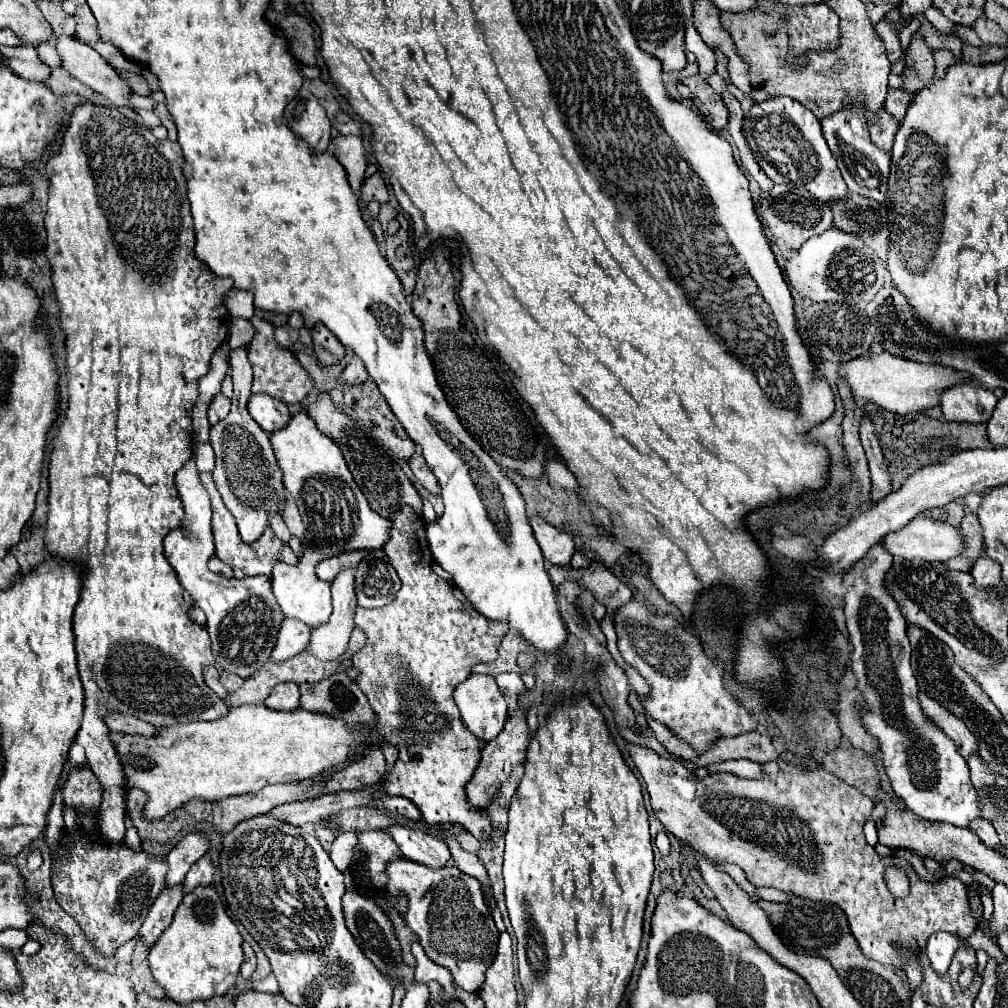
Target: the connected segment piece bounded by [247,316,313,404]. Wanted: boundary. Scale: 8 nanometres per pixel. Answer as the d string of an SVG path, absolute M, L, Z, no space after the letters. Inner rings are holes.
M253 316L251 324L255 326L255 338L248 345L247 352L250 363L253 363L252 392L269 394L285 404L299 404L313 390L313 380L309 378L309 390L307 390L307 370L299 364L299 360L295 358L295 354L291 350L281 348L275 342L275 338L273 338L275 328L271 322Z

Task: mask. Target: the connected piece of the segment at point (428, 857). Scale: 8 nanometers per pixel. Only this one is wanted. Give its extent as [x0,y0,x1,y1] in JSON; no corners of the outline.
[387,824,451,868]

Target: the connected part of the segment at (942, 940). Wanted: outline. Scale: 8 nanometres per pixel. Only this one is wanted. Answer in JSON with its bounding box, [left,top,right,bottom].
[927,932,959,972]

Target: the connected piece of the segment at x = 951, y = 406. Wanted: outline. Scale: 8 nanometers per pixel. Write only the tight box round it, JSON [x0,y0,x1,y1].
[941,384,997,424]

